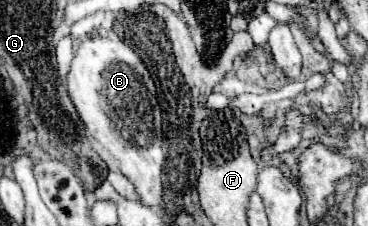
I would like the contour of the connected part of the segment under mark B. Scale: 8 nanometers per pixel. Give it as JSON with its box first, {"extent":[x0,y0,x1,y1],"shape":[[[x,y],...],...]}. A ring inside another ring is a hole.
{"extent":[66,36,164,206],"shape":[[[90,36],[80,42],[66,78],[68,94],[86,130],[120,162],[120,170],[136,186],[144,206],[164,206],[160,198],[162,150],[162,110],[150,70],[138,54],[124,42]]]}

